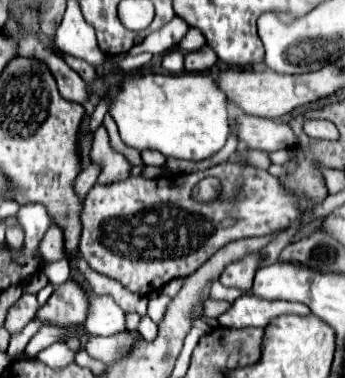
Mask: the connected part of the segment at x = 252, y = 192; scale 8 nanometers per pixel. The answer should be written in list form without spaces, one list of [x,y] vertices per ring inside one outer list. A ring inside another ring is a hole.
[[[226,161],[196,173],[178,173],[156,179],[128,177],[126,181],[112,183],[108,187],[94,185],[82,209],[82,233],[78,247],[80,253],[86,253],[86,263],[94,271],[120,281],[132,293],[148,295],[168,281],[186,277],[190,271],[196,271],[206,259],[210,259],[210,255],[214,255],[214,251],[218,251],[218,247],[244,237],[262,237],[274,233],[288,227],[298,217],[298,199],[286,193],[276,177],[252,165],[246,167],[242,163]],[[204,177],[220,177],[222,181],[222,197],[214,203],[196,203],[190,199],[190,191]]]

